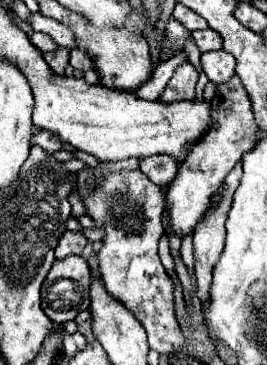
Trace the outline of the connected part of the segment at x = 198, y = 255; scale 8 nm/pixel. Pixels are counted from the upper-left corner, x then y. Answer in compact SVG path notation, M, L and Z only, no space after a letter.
M238 162L224 180L224 194L220 204L210 208L194 228L194 258L196 258L194 276L196 276L196 296L202 302L202 310L206 310L206 300L210 298L212 270L224 248L224 236L226 236L224 222L232 204L232 194L240 184L240 176L242 176L242 164Z

